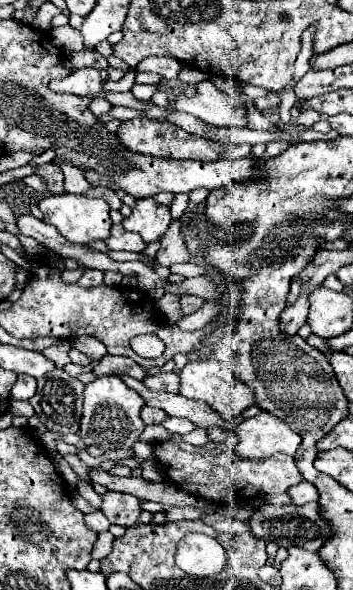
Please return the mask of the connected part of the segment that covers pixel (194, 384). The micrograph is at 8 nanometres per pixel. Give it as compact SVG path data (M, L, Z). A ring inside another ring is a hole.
M214 358L188 362L180 370L180 394L186 396L186 398L194 398L194 400L206 402L226 422L236 420L246 408L250 408L254 404L254 392L246 384L242 384L222 362L218 362Z

